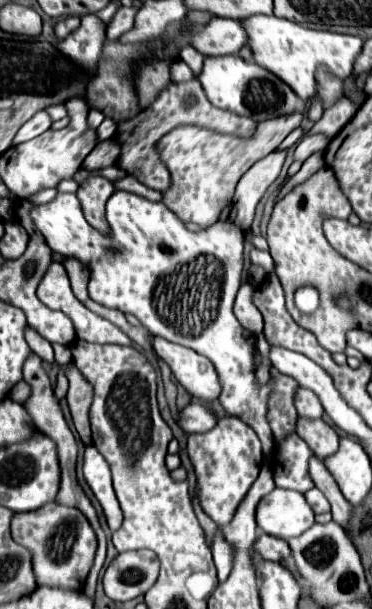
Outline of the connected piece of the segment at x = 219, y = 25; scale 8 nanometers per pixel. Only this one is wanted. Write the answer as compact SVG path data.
M219 16L211 18L211 22L203 28L197 28L189 40L189 44L203 56L237 54L245 42L247 34L243 32L239 20Z

